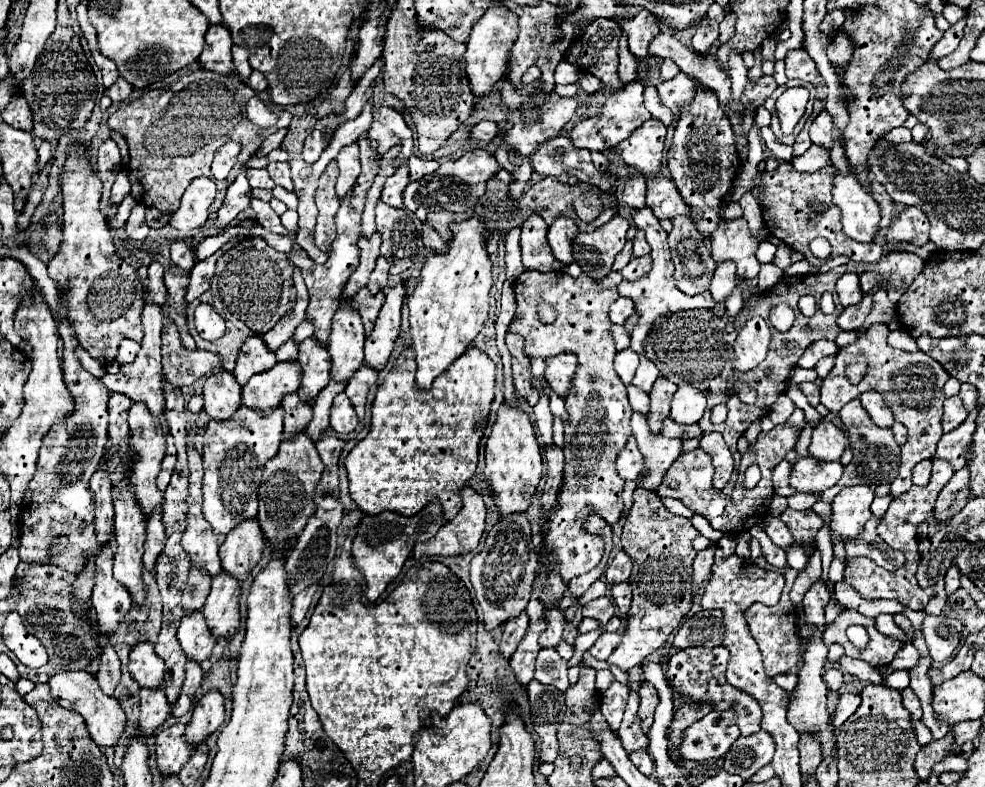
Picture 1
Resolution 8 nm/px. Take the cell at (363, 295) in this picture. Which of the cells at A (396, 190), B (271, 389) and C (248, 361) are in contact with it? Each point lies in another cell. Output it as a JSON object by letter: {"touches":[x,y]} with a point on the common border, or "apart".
{"A":"apart","B":"apart","C":"apart"}

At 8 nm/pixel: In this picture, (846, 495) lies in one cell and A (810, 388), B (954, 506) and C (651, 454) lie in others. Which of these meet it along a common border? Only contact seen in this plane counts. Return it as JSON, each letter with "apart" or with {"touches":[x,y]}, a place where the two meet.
{"A":"apart","B":"apart","C":"apart"}

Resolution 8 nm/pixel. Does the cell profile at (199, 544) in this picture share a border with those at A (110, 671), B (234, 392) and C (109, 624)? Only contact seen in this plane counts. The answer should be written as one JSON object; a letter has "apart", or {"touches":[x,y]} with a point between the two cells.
{"A":"apart","B":"apart","C":"apart"}

